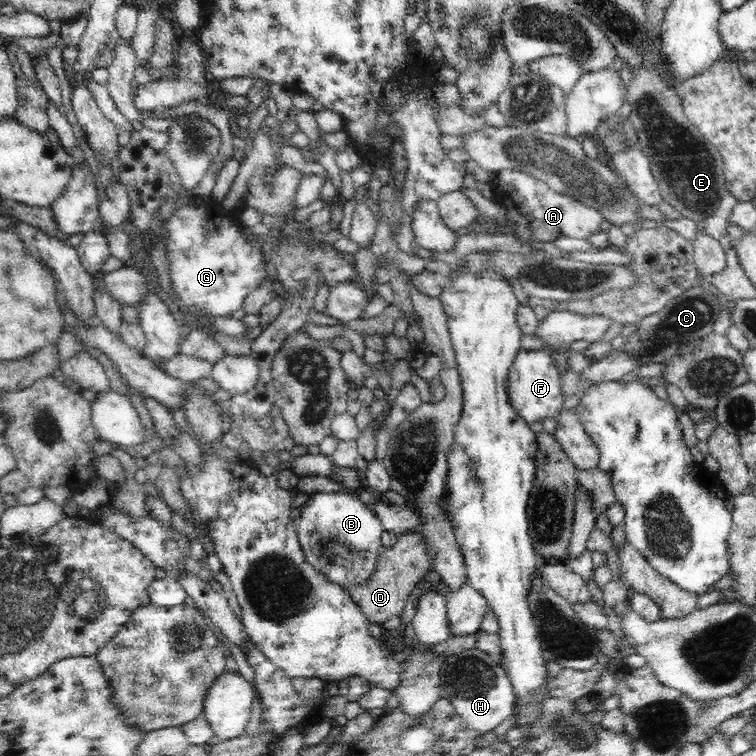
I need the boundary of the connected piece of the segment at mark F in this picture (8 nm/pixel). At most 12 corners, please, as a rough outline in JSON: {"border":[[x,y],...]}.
{"border":[[521,349],[505,394],[530,422],[563,411],[560,369],[548,350]]}

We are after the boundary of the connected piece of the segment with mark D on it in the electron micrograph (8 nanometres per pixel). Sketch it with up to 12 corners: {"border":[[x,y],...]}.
{"border":[[402,533],[363,582],[344,584],[368,622],[402,614],[431,571],[426,539]]}

